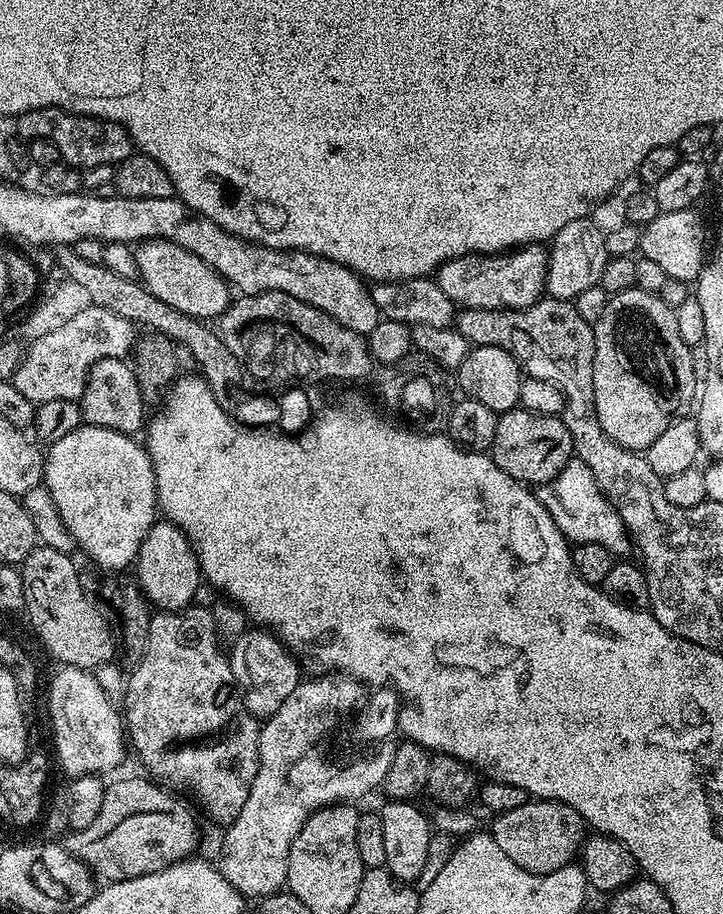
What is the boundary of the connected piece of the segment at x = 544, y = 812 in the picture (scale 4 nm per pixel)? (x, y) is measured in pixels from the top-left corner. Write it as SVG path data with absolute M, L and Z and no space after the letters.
M529 800L514 810L501 813L493 820L490 834L498 846L522 869L536 875L552 873L571 863L586 840L586 825L573 807L560 800Z

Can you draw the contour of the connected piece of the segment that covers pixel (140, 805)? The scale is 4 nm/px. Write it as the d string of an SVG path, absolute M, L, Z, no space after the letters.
M122 778L105 787L102 808L94 822L82 831L72 832L69 851L79 856L95 871L104 872L109 881L128 880L148 873L160 872L180 860L191 857L198 842L198 826L191 814L174 800L159 783L144 778Z

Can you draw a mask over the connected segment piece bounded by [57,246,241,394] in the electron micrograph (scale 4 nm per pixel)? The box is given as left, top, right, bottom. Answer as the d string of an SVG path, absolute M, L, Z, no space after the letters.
M62 246L57 249L59 267L65 270L71 281L82 286L85 295L91 298L93 303L98 300L100 304L108 306L116 316L125 317L140 326L159 331L170 337L181 347L186 346L193 358L200 363L199 371L210 384L212 391L223 394L228 384L238 381L240 366L237 359L230 353L229 348L222 342L215 329L206 325L203 321L184 315L166 302L154 297L139 281L126 279L101 264L90 264L76 255L73 247Z

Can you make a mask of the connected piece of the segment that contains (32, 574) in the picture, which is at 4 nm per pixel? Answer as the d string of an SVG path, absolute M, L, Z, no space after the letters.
M40 544L32 548L20 568L20 576L24 580L24 602L26 612L29 612L28 620L37 638L56 661L93 670L102 664L111 663L118 646L113 629L111 632L105 616L86 594L72 558L69 553L54 550L53 547Z

